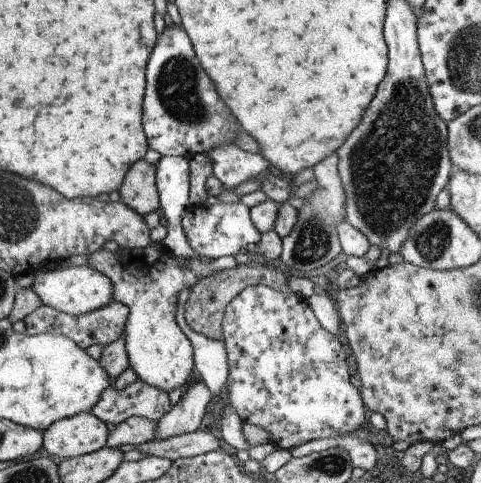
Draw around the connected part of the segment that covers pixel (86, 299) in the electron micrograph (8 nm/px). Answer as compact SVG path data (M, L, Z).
M90 266L61 267L60 270L35 270L31 285L41 305L54 308L63 314L79 316L106 306L112 302L112 282Z

